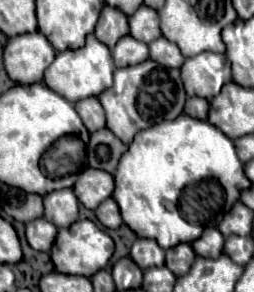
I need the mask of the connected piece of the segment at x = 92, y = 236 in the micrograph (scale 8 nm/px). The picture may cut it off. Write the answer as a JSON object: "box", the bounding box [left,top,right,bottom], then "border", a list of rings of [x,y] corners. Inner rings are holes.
{"box":[51,220,113,276],"border":[[[77,220],[73,226],[61,228],[51,248],[51,260],[55,264],[55,270],[77,276],[93,276],[93,272],[107,266],[111,254],[113,254],[111,236],[101,228],[97,228],[97,224],[93,224],[91,220]]]}

